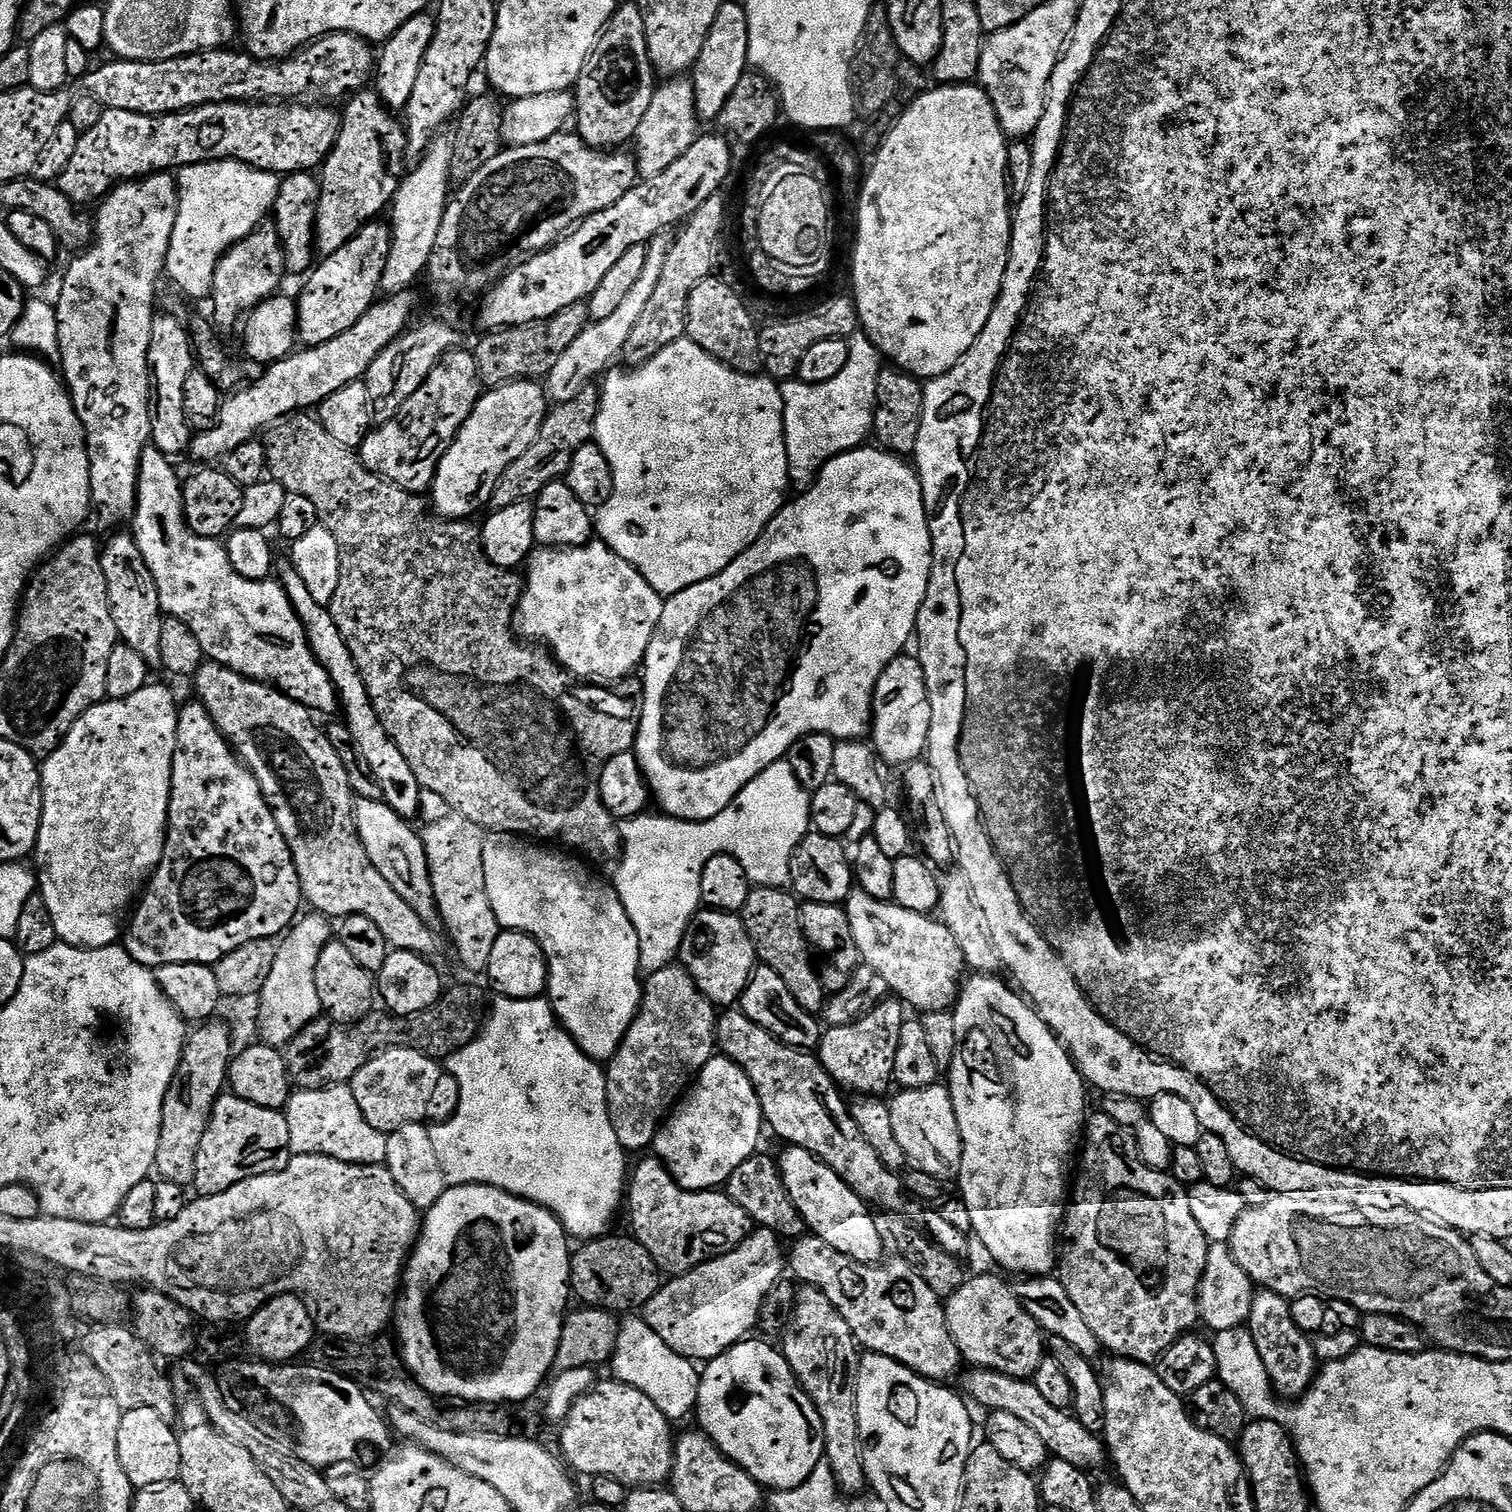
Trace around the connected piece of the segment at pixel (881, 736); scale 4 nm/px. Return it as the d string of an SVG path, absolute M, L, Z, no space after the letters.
M901 654L888 663L876 683L872 695L872 727L870 740L885 765L907 766L921 759L928 751L928 735L932 711L926 674L915 655Z

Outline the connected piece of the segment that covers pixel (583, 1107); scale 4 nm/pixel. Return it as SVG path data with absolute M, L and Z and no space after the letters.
M496 996L489 1003L488 1013L481 1025L480 1033L467 1044L460 1048L446 1062L446 1067L452 1077L458 1082L459 1104L455 1114L450 1119L435 1123L430 1129L431 1141L437 1151L438 1162L441 1163L445 1181L456 1187L466 1184L486 1184L498 1189L504 1189L515 1196L522 1196L525 1200L533 1200L549 1208L562 1222L564 1231L569 1237L577 1241L587 1242L598 1240L613 1231L612 1223L616 1220L616 1211L621 1211L626 1200L626 1181L630 1176L630 1164L627 1164L624 1148L618 1142L618 1134L614 1134L614 1126L610 1126L608 1095L606 1094L606 1072L597 1061L590 1059L580 1047L572 1040L572 1035L567 1032L556 1018L556 1012L547 999L534 1000L510 999L508 996Z

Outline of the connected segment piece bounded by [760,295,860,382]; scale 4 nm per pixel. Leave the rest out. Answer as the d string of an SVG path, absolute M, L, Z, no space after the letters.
M851 295L840 296L837 300L828 300L801 316L788 316L785 320L776 320L773 324L760 328L760 363L763 371L777 382L791 380L798 370L798 362L806 355L806 350L826 338L843 340L855 334L860 328L860 315L856 301Z

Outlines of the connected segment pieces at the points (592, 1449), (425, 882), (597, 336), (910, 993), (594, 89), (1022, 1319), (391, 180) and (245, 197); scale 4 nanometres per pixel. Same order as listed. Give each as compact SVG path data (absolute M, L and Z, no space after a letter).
M615 1378L607 1379L601 1384L599 1381L585 1396L578 1398L568 1417L562 1421L559 1429L560 1452L567 1467L573 1473L581 1472L587 1478L609 1476L629 1489L663 1485L672 1475L676 1457L676 1440L672 1436L673 1421L668 1420L666 1414L662 1414L662 1410L658 1410L658 1406L654 1406L646 1394L642 1394L642 1390L634 1390L634 1386Z
M356 800L356 829L362 838L362 846L366 846L366 854L370 862L374 862L374 870L398 890L402 902L422 918L422 922L433 926L441 923L440 912L436 907L434 887L431 885L430 870L427 866L427 854L421 833L412 829L413 825L383 800Z
M654 244L649 247L647 262L642 275L638 278L637 285L630 291L629 296L619 306L608 319L591 323L585 330L570 344L569 349L558 358L557 365L554 366L550 375L546 378L546 391L549 399L555 403L561 404L566 401L572 401L580 394L583 389L589 387L596 376L601 377L612 365L616 359L623 353L626 341L630 338L630 333L638 320L642 318L642 313L646 310L647 303L654 295L655 287L662 276L662 269L665 266L667 256L667 247Z
M859 890L848 897L846 911L861 961L886 978L889 989L909 1009L917 1008L920 1014L947 1012L955 1005L966 976L966 965L954 934L950 934L943 922L931 915L906 910L895 902L875 900Z
M621 3L613 12L608 27L600 33L596 51L588 57L588 63L580 72L580 78L574 85L576 111L574 113L575 131L590 147L597 150L616 150L633 139L646 114L650 110L652 96L658 87L658 76L652 67L652 59L646 46L646 26L642 18L639 3Z
M976 1276L965 1279L964 1285L953 1294L947 1297L944 1304L946 1314L946 1326L950 1326L950 1334L958 1346L961 1357L969 1360L972 1368L985 1368L994 1370L998 1374L1010 1374L1010 1378L1027 1380L1035 1377L1038 1366L1042 1366L1046 1355L1046 1333L1034 1318L1018 1302L1013 1287L996 1276Z
M375 90L357 92L347 101L348 106L342 110L340 133L332 153L322 165L322 191L320 193L320 207L316 210L316 242L321 257L332 256L346 242L350 242L360 234L368 224L389 211L399 192L402 181L406 176L404 159L410 156L408 150L408 134L403 123L395 120L393 109L385 104L380 93Z
M208 160L205 164L192 164L188 168L179 169L180 209L168 251L167 279L172 279L186 295L207 301L212 295L212 283L220 260L236 244L261 227L267 221L264 220L267 216L269 219L280 193L280 182L281 177L277 173L263 172L261 168L251 168L237 160Z

